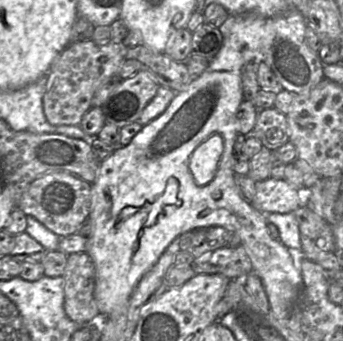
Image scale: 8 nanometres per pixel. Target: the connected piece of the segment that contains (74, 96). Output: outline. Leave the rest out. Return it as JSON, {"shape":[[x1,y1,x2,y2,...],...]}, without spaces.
{"shape":[[89,39,70,43,52,63,46,74,45,92,43,96,43,111,47,121,54,126,79,125,84,114,92,107,91,101,97,89,111,76,117,74,120,65,125,60,128,47,122,43,109,41,98,44]]}

